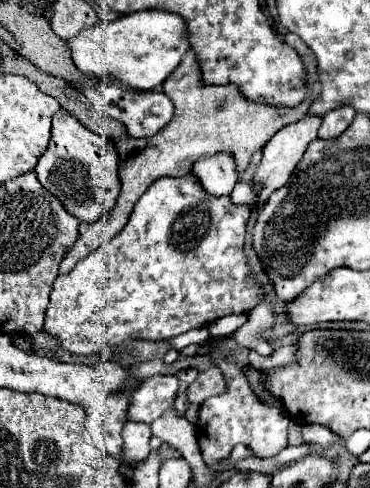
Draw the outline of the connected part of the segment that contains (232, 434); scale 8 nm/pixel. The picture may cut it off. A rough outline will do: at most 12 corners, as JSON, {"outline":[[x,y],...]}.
{"outline":[[214,357],[228,391],[196,423],[208,465],[248,445],[256,457],[288,447],[290,417],[262,403],[244,367]]}

